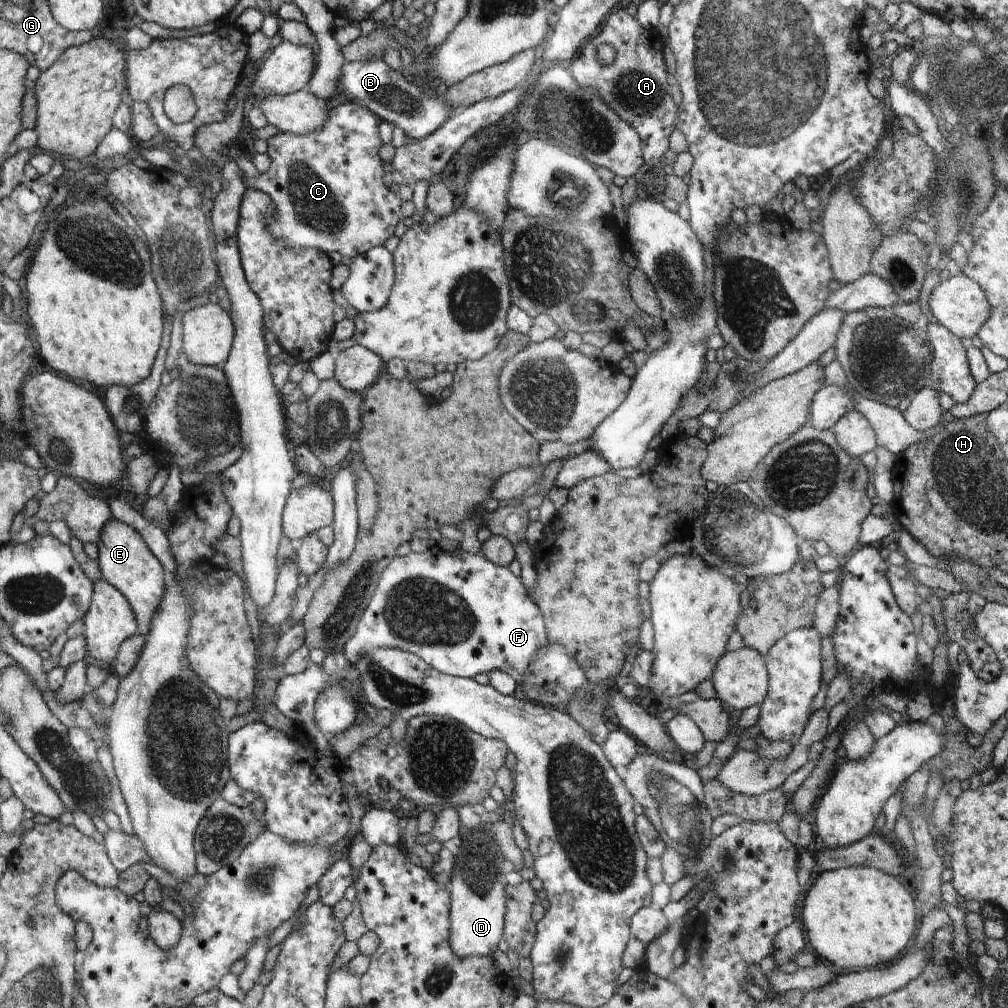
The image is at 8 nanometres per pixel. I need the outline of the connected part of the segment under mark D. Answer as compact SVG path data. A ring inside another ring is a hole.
M484 823L474 829L462 829L462 854L456 856L452 868L450 943L455 955L464 957L483 957L496 952L502 934L506 931L508 888L504 874L509 871L504 851L499 847L495 835L491 831L494 823Z

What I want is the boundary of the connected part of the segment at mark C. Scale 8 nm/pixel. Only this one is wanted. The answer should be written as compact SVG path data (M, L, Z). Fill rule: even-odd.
M348 100L330 108L328 122L322 129L304 134L278 132L266 140L271 160L269 169L258 178L248 178L247 184L272 197L276 212L272 216L268 232L276 240L282 241L286 248L312 247L327 254L338 252L344 258L354 258L384 244L394 234L396 224L402 220L402 200L392 194L382 182L384 164L378 156L378 150L382 146L378 124L380 120L369 108Z

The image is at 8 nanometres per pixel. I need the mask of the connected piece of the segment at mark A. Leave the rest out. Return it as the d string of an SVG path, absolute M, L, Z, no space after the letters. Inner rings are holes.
M620 9L612 12L601 32L590 40L592 42L588 42L584 50L576 52L567 63L572 76L578 84L599 90L610 108L638 133L643 146L643 162L660 168L660 158L668 150L668 136L674 130L679 110L672 102L671 94L668 94L668 74L662 54L665 39L657 30L645 29L636 17ZM599 44L611 44L616 49L616 58L611 65L602 66L598 63L596 48Z

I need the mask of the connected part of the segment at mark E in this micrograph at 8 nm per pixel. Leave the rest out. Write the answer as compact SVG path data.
M115 518L104 526L99 541L95 545L98 547L96 561L102 577L127 597L138 620L138 634L145 636L147 640L154 616L160 610L160 604L166 594L162 564L154 558L154 554L142 542L142 537L138 536L136 530L132 530L130 525Z

